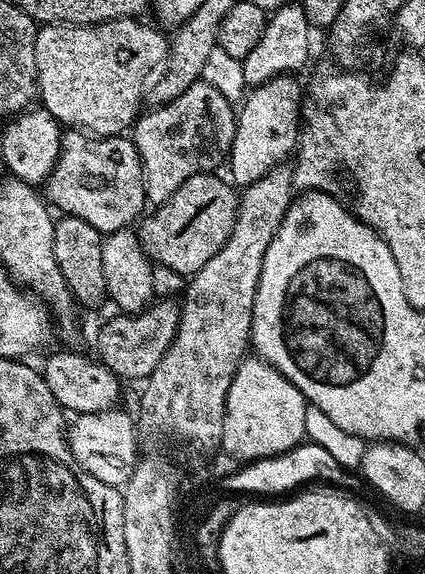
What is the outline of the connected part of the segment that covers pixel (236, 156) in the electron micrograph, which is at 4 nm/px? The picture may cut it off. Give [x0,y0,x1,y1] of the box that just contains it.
[228,75,304,186]

